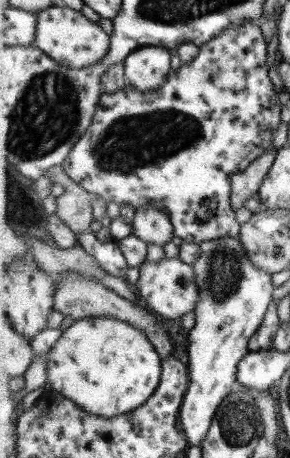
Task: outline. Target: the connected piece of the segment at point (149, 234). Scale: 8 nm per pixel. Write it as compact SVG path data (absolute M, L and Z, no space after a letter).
M155 206L140 208L131 224L133 234L149 244L167 246L175 237L175 229L169 215Z

